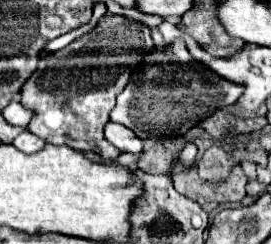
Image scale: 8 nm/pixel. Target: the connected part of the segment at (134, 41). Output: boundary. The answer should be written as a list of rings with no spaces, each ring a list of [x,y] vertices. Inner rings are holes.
[[[105,16],[91,34],[73,40],[63,52],[47,54],[37,70],[21,88],[21,102],[33,112],[29,132],[49,144],[65,144],[81,152],[95,152],[101,158],[115,160],[123,152],[103,136],[115,96],[127,86],[131,72],[141,64],[143,54],[153,48],[151,30],[129,18]]]

